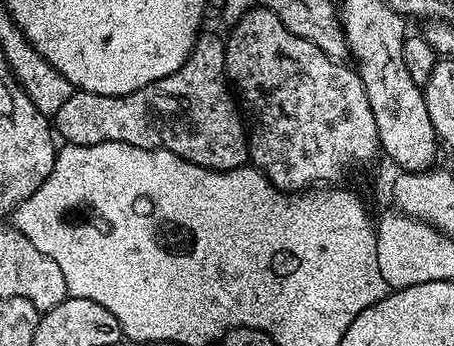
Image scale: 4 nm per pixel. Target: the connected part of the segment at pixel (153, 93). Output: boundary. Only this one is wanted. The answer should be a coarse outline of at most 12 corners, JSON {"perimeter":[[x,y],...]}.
{"perimeter":[[208,30],[175,74],[126,96],[75,90],[65,144],[162,148],[230,172],[247,124]]}

